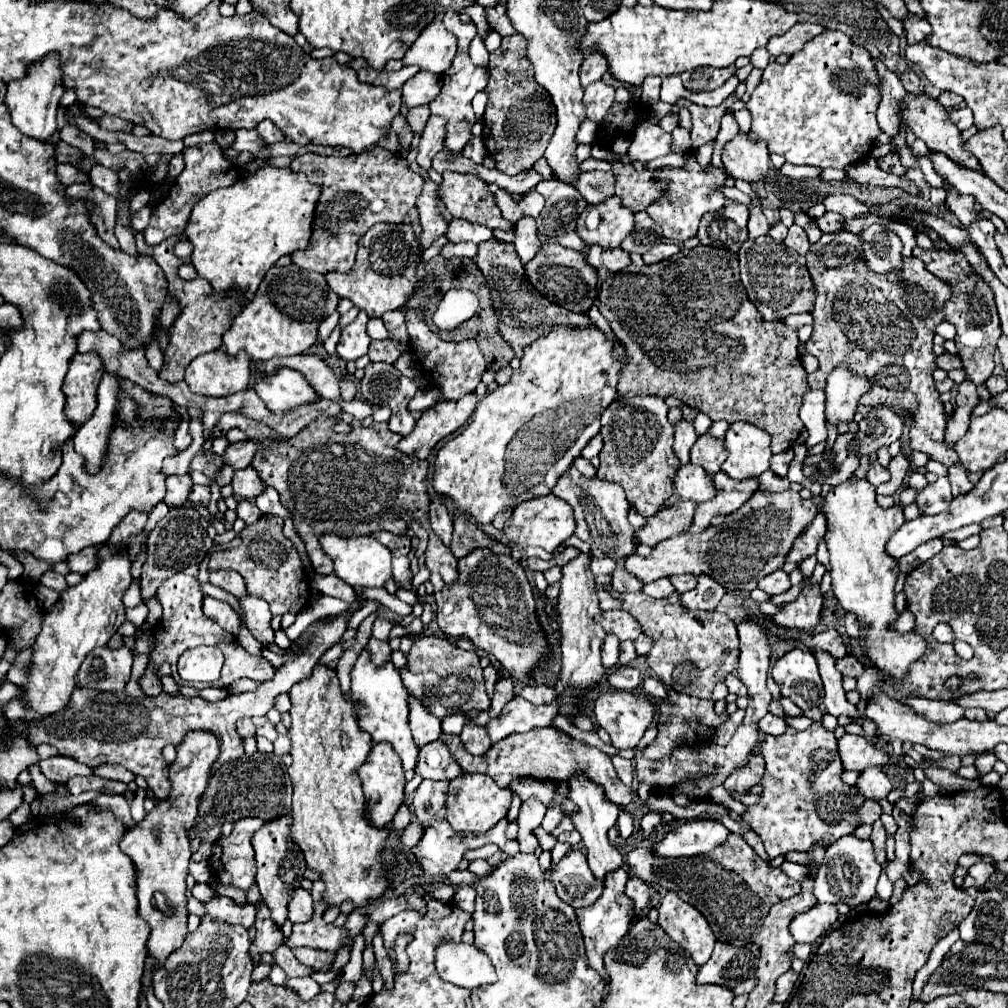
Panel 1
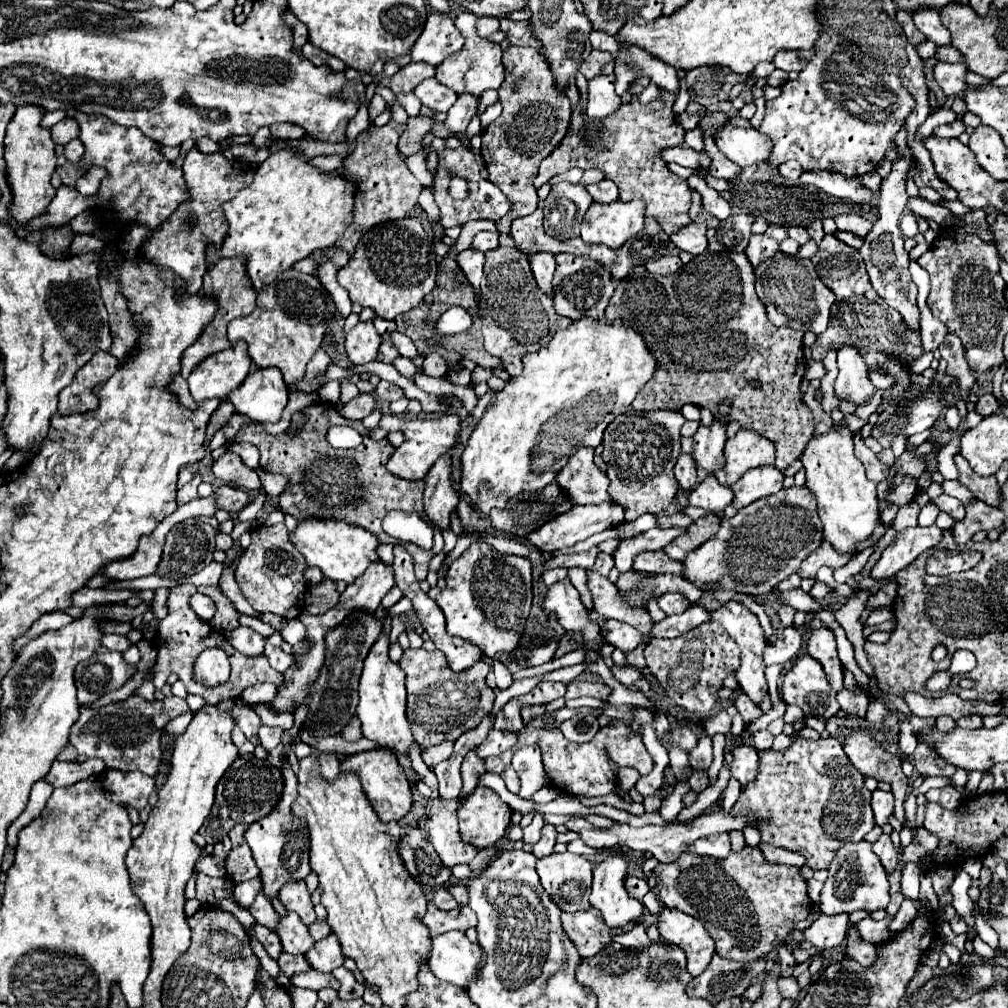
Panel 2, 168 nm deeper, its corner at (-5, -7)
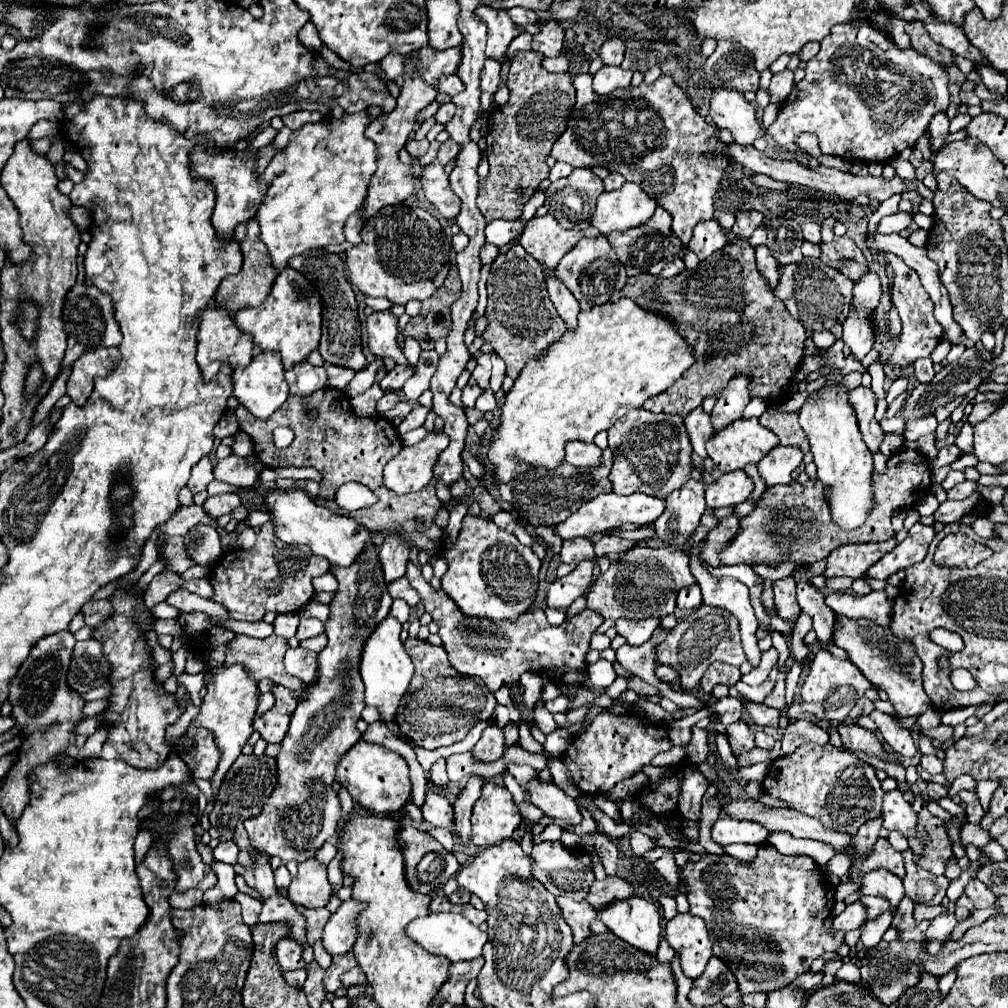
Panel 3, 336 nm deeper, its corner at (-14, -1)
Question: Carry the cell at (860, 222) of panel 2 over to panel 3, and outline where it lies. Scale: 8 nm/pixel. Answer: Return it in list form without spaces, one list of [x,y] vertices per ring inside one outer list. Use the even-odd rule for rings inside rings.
[[[894,213],[884,217],[878,225],[880,233],[900,233],[912,225],[912,213]]]

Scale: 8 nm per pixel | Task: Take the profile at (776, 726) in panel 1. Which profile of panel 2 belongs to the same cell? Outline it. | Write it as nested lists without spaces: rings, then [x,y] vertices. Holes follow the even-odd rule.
[[[763,729],[753,735],[753,745],[755,745],[755,749],[769,749],[773,745],[773,739],[775,737],[767,729]]]

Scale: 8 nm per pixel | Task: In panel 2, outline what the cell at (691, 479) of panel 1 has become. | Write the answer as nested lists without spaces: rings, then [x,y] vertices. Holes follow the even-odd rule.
[[[715,475],[705,477],[695,489],[689,493],[689,505],[707,509],[707,511],[723,511],[731,503],[731,487],[725,487],[717,481]]]

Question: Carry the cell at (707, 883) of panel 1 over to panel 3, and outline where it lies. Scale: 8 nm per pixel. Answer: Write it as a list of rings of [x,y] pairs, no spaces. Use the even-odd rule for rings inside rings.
[[[764,845],[758,847],[758,857],[750,863],[740,863],[738,859],[730,857],[730,855],[706,855],[696,863],[686,863],[680,871],[684,871],[684,879],[688,879],[688,883],[692,883],[692,895],[688,895],[690,901],[690,913],[696,917],[702,917],[706,921],[706,927],[710,931],[710,941],[712,941],[712,953],[722,959],[724,963],[728,963],[728,969],[736,975],[738,981],[738,991],[740,993],[754,993],[754,991],[762,991],[762,993],[770,993],[774,989],[782,989],[786,985],[790,985],[798,975],[808,973],[810,965],[816,957],[822,957],[824,953],[834,953],[838,947],[845,941],[845,935],[830,935],[824,929],[824,921],[828,919],[832,907],[834,907],[834,885],[830,883],[830,879],[826,877],[826,873],[822,871],[822,867],[810,859],[810,857],[788,857],[778,853],[772,845]]]

